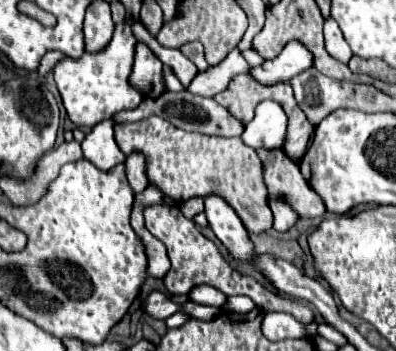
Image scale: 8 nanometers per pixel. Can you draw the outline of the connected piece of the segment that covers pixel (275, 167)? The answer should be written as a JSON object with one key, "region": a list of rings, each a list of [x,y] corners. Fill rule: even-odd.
{"region":[[[257,149],[256,151],[263,161],[264,181],[269,187],[269,197],[273,197],[277,191],[285,193],[303,219],[325,215],[325,205],[321,197],[309,187],[309,183],[303,179],[297,165],[283,149]]]}

